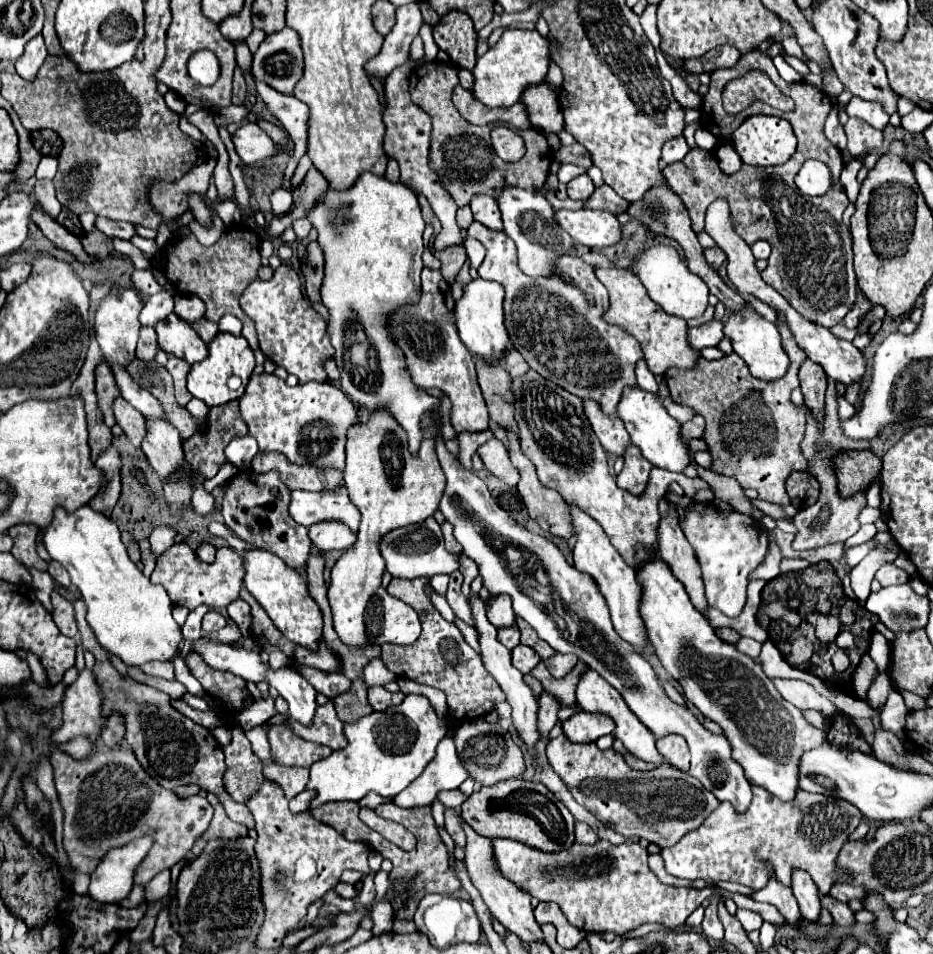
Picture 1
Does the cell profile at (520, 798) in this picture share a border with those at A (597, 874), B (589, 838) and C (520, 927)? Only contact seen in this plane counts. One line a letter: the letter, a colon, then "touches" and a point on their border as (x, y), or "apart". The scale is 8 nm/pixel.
A: touches (531, 846)
B: touches (574, 837)
C: touches (475, 830)

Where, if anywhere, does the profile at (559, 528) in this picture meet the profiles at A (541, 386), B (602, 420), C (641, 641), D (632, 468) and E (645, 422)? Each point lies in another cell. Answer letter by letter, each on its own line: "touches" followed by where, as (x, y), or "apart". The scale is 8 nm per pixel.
A: touches (536, 470)
B: apart
C: touches (569, 518)
D: apart
E: apart

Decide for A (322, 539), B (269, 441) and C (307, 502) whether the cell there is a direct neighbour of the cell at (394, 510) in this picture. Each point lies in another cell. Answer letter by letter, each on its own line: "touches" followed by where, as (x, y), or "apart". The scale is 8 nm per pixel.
A: touches (353, 543)
B: touches (346, 443)
C: touches (355, 506)

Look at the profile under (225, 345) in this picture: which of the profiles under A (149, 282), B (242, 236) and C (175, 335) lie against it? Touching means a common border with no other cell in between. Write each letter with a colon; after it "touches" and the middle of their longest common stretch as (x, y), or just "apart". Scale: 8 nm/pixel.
A: apart
B: touches (247, 341)
C: touches (204, 359)

